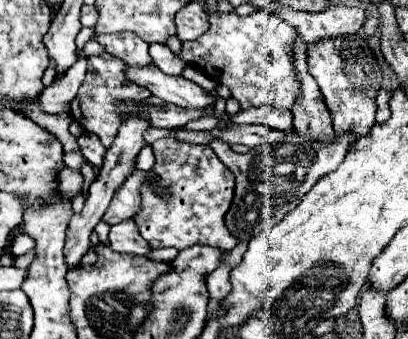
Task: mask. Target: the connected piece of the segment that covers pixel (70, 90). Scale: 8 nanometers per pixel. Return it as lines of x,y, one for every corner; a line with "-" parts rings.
79,59
75,65
69,67
69,73
61,77
61,81
55,81
53,85
45,87
41,97
39,97
39,107
43,113
49,115
59,115
59,113
69,113
69,103
77,95
77,89
83,83
87,69
87,61

